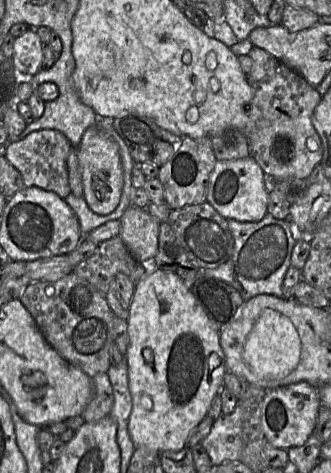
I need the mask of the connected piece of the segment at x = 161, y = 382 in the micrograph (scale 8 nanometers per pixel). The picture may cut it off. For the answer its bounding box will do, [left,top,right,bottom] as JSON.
[125,269,227,452]

